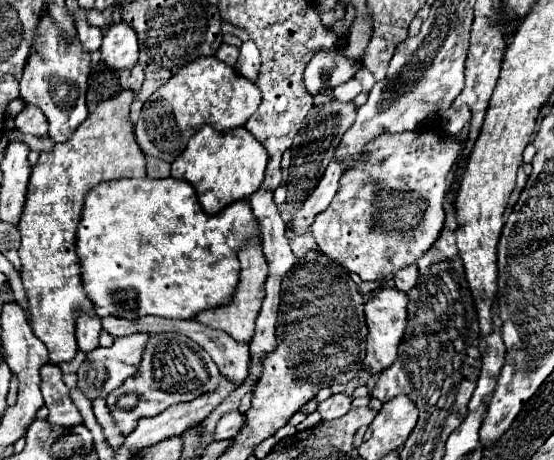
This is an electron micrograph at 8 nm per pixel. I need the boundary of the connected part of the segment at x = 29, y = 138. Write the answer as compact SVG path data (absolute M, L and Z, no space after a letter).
M23 135L23 141L29 145L29 149L33 149L33 151L49 151L49 149L53 149L53 139L49 139L47 135L45 137L33 137L33 135Z

